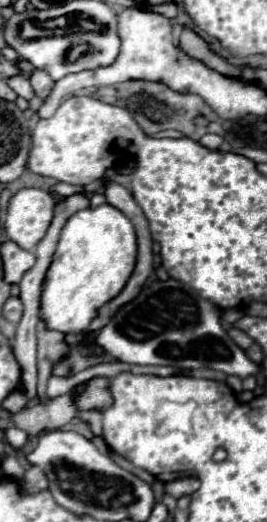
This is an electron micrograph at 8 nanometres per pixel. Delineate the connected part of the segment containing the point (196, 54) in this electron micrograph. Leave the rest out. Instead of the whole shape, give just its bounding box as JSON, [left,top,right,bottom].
[179,29,241,77]

